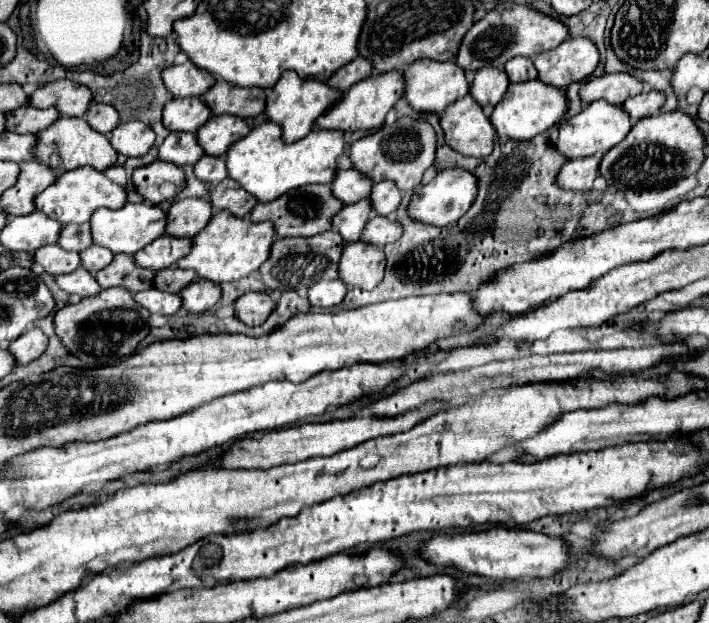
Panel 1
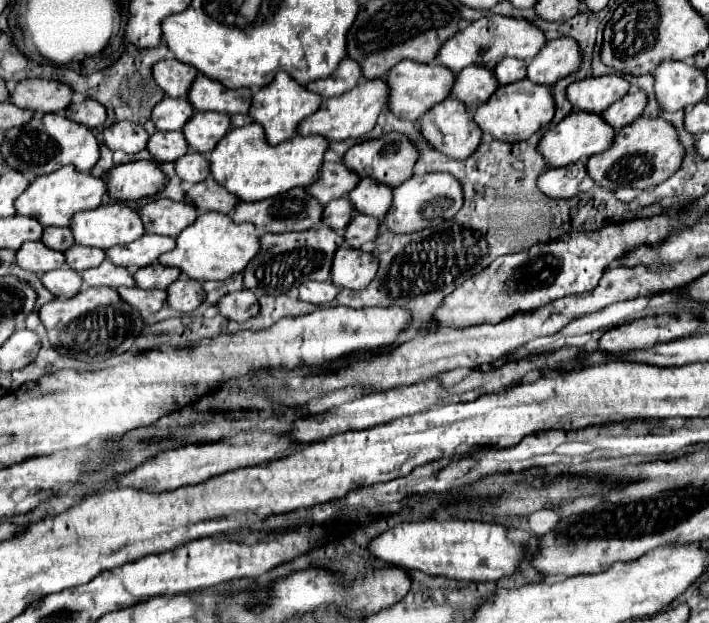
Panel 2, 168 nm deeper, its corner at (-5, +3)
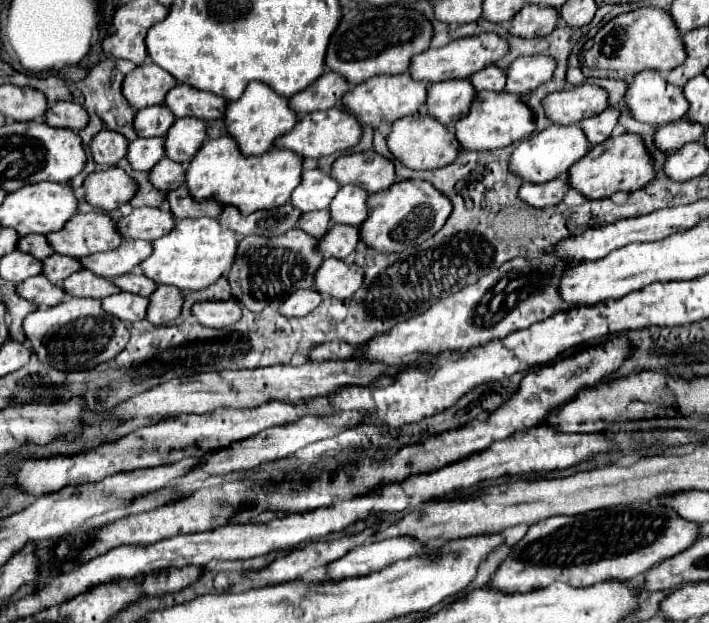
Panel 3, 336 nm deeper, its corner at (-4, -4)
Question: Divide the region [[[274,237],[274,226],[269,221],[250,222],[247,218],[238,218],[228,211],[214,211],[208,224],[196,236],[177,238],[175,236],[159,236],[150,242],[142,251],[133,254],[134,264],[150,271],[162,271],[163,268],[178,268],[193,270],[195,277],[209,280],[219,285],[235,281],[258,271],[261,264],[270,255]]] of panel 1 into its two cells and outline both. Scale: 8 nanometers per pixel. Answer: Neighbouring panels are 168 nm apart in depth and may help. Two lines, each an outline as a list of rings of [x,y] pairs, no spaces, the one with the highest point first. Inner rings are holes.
[[[214,211],[208,224],[196,236],[191,236],[189,255],[183,256],[175,266],[193,270],[195,277],[209,280],[219,285],[235,281],[258,271],[261,264],[270,255],[274,237],[274,226],[269,221],[250,222],[247,218],[238,218],[228,211]]]
[[[164,233],[142,251],[133,254],[134,264],[150,271],[162,271],[174,267],[183,256],[189,255],[191,247],[191,238],[177,238]]]

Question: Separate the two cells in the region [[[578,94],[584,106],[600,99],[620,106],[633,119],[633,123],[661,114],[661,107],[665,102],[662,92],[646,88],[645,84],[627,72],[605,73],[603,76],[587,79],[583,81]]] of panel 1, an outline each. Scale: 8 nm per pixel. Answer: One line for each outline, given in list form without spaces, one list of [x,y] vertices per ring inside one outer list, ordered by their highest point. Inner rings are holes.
[[[605,73],[603,76],[583,81],[578,94],[584,106],[600,99],[608,104],[620,106],[622,102],[637,96],[645,88],[646,85],[630,73]]]
[[[645,88],[637,96],[630,97],[622,102],[620,108],[629,114],[633,123],[642,118],[661,114],[661,107],[664,105],[665,95],[657,90]]]

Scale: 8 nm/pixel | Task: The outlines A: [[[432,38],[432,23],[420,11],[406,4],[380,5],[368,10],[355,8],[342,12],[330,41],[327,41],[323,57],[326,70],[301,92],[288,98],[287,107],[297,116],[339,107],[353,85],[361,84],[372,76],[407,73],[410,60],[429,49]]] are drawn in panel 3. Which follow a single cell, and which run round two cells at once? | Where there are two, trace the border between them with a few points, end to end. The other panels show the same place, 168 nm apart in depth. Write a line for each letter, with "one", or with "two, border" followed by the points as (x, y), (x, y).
A: two, border (326, 70), (328, 69), (338, 74), (351, 86)

